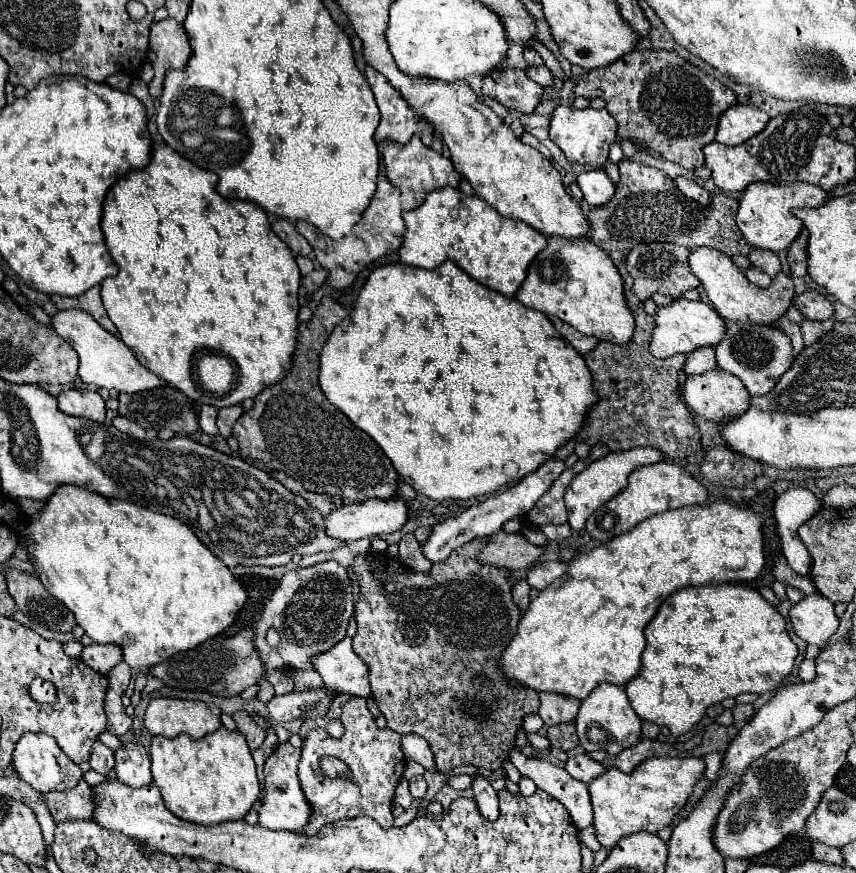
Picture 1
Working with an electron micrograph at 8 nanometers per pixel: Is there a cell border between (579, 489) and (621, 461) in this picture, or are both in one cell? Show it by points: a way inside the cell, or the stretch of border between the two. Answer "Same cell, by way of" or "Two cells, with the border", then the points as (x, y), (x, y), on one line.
Same cell, by way of (597, 468)

